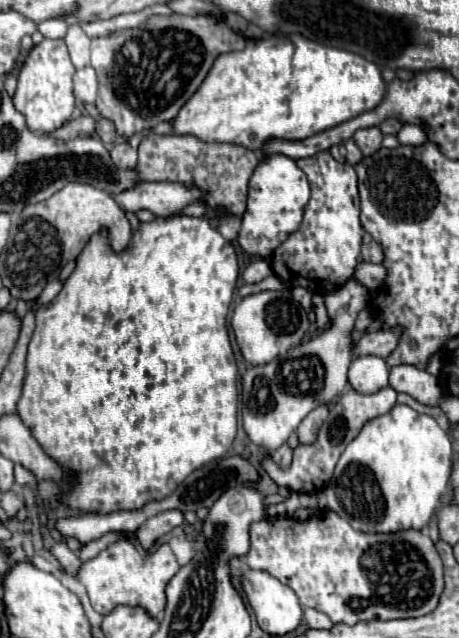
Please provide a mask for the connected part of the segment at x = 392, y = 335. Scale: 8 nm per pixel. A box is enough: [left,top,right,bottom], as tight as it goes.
[352,328,402,358]

